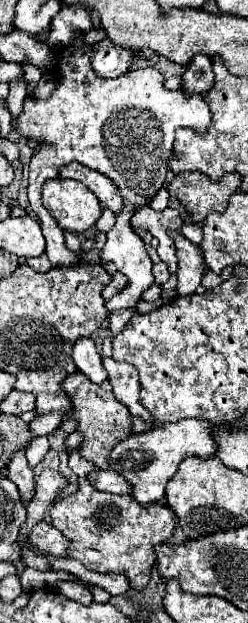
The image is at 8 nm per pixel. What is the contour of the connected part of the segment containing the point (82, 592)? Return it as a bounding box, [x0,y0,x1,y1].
[55,581,93,605]

